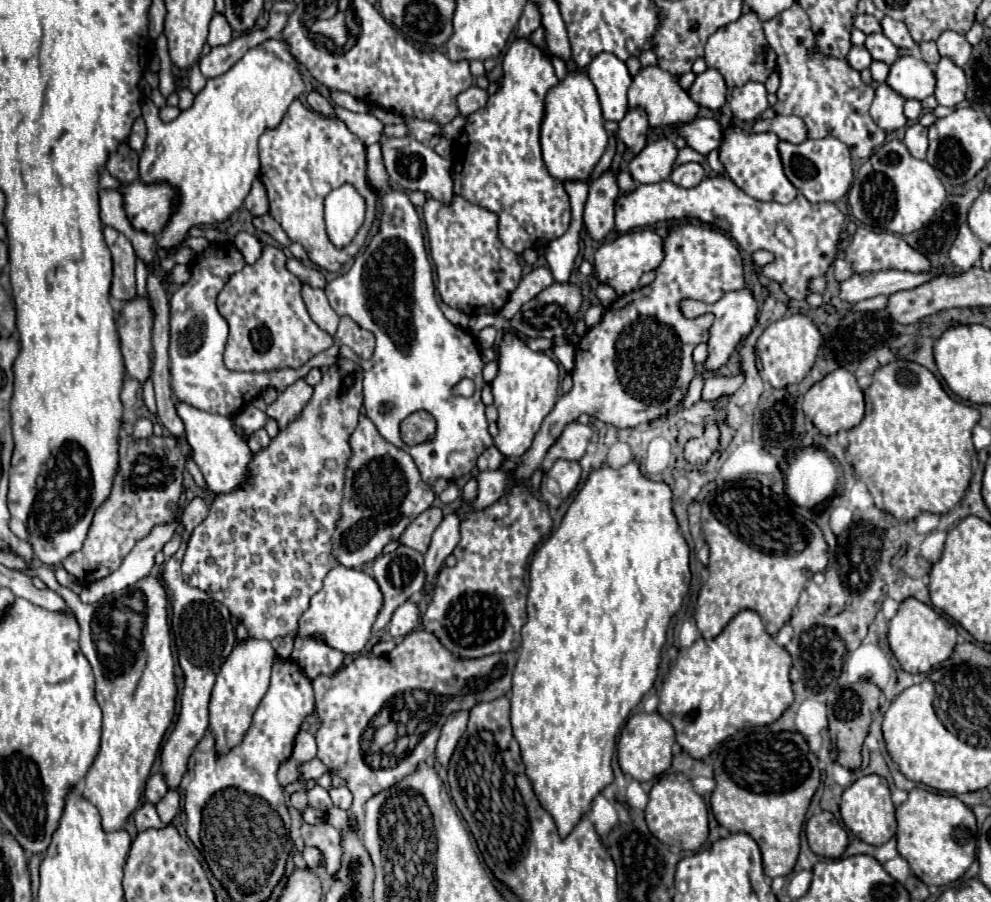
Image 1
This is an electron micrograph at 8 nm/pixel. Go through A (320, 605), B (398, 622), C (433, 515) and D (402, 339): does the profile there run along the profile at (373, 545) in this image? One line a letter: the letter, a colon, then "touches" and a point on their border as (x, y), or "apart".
A: touches (349, 567)
B: apart
C: touches (413, 519)
D: touches (399, 449)

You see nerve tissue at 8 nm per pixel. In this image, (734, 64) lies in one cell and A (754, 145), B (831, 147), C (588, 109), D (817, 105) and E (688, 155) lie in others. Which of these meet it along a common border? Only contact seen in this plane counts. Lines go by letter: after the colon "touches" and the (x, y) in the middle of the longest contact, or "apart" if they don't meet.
A: apart
B: apart
C: apart
D: touches (769, 45)
E: apart

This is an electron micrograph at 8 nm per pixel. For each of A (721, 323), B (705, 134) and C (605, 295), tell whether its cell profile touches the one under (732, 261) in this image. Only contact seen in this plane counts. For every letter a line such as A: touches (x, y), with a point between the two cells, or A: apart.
A: touches (727, 292)
B: apart
C: touches (611, 302)

